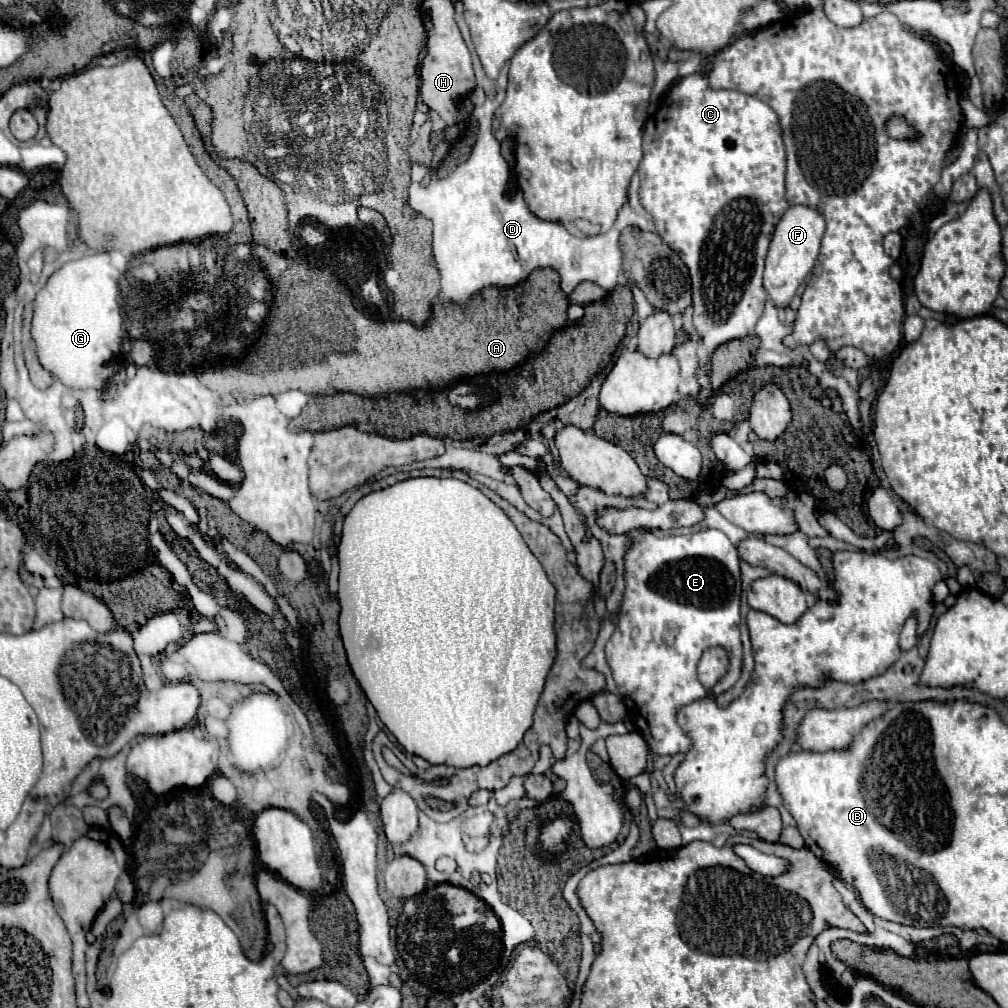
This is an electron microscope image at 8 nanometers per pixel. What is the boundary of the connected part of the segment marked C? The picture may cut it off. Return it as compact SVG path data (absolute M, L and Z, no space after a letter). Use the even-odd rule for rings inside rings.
M693 73L681 81L677 81L673 85L673 89L669 91L669 95L663 99L659 111L653 115L653 123L647 123L643 129L643 161L639 165L639 177L641 177L641 185L639 185L639 199L641 205L651 213L653 223L659 231L659 237L685 261L689 275L691 275L691 285L693 285L693 325L701 337L699 349L697 349L697 357L699 357L699 371L697 371L697 383L701 385L699 389L699 405L707 407L711 401L711 387L709 387L709 359L711 353L723 345L729 343L733 339L743 339L753 335L755 323L763 313L765 301L767 301L767 293L763 289L763 265L765 265L765 255L767 255L767 247L771 241L771 235L775 231L775 225L779 223L781 215L785 213L785 209L789 207L787 199L785 199L785 149L783 149L783 139L781 139L781 125L779 125L779 117L777 113L763 101L759 101L757 97L745 95L741 91L729 91L729 89L711 89L707 75L705 73Z

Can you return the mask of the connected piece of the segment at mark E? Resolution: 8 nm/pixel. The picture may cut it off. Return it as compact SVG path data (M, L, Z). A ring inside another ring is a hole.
M717 529L691 535L655 537L651 531L633 531L631 549L625 555L625 593L619 611L619 623L605 651L619 693L635 731L647 741L655 755L687 753L691 739L677 723L677 709L699 701L707 689L697 679L697 663L709 647L723 647L729 653L729 669L715 683L713 693L719 695L735 685L741 671L741 639L739 639L739 553L735 545Z

